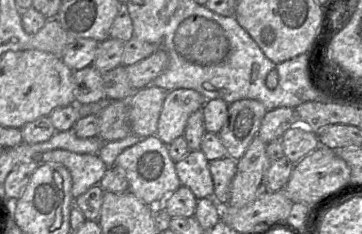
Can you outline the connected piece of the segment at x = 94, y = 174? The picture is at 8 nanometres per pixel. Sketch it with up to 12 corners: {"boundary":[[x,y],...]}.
{"boundary":[[56,149],[38,163],[59,163],[70,172],[77,198],[99,185],[107,167],[97,154]]}

